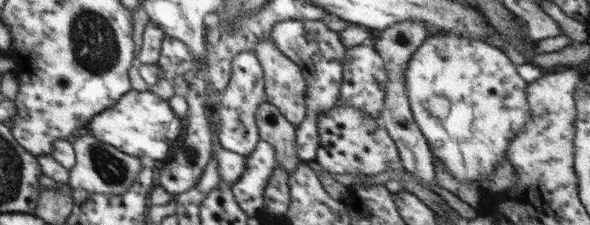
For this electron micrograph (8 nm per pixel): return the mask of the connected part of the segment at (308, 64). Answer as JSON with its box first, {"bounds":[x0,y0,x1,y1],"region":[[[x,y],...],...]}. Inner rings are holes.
{"bounds":[271,20,347,161],"region":[[[321,20],[281,21],[272,28],[271,39],[283,55],[300,67],[305,83],[307,83],[307,92],[305,93],[306,117],[301,126],[296,129],[297,145],[295,149],[297,156],[303,161],[315,160],[317,147],[319,147],[318,128],[316,127],[317,115],[337,104],[341,82],[343,82],[342,60],[347,48],[342,45],[339,33],[330,31]]]}

